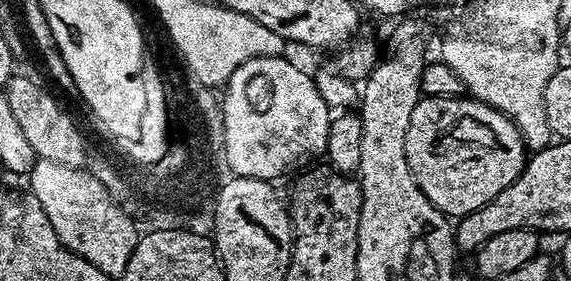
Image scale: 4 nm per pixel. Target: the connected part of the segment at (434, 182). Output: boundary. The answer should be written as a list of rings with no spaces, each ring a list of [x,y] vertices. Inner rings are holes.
[[[424,95],[421,96],[420,102],[416,104],[414,111],[410,115],[410,131],[406,131],[406,163],[410,163],[410,171],[414,175],[418,187],[428,196],[430,203],[449,218],[459,219],[465,217],[467,213],[478,211],[478,207],[490,203],[490,199],[494,199],[494,195],[498,195],[498,191],[506,191],[506,187],[510,187],[510,183],[514,183],[514,179],[518,179],[518,175],[524,169],[525,162],[526,146],[519,127],[505,113],[499,113],[494,107],[484,105],[481,101],[477,101],[471,96],[429,97]]]

